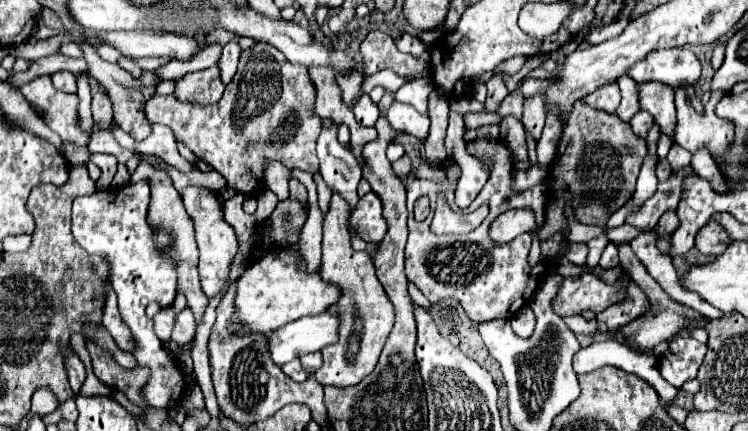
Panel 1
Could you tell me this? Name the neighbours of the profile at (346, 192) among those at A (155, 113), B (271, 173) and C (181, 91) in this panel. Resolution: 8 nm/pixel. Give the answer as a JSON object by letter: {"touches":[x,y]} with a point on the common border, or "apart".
{"A":{"touches":[316,150]},"B":"apart","C":"apart"}

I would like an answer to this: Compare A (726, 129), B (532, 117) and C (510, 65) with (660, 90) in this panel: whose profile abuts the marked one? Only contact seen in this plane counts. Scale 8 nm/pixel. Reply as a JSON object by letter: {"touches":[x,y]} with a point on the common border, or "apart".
{"A":{"touches":[676,113]},"B":"apart","C":"apart"}

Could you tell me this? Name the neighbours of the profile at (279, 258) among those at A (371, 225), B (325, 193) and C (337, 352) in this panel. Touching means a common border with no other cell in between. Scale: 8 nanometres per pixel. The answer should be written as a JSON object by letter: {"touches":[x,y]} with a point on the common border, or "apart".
{"A":"apart","B":"apart","C":{"touches":[335,284]}}

